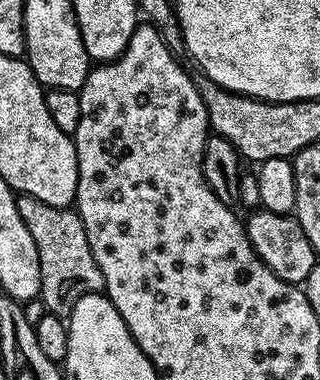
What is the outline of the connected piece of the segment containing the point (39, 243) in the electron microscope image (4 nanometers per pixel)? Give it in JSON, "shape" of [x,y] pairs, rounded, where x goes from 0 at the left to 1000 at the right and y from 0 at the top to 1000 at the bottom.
{"shape":[[[69,511],[50,513],[50,547],[81,603],[94,603],[94,624],[106,624],[106,655],[119,655],[119,784],[138,795],[141,821],[206,834],[231,813],[244,782],[325,766],[319,708],[306,708],[306,687],[294,687],[247,555],[225,545],[144,539],[144,529],[119,529],[119,518]]]}

